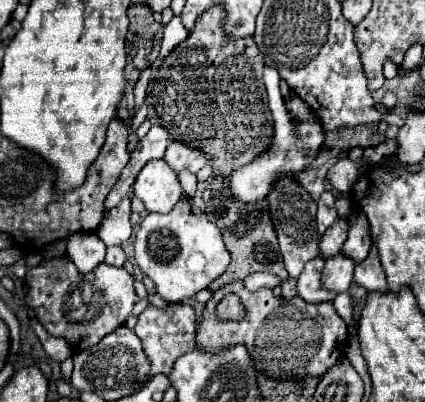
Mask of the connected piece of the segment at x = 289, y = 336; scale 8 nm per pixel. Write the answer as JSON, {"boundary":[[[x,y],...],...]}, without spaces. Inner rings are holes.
{"boundary":[[[234,281],[214,291],[212,299],[206,303],[196,331],[196,347],[204,353],[218,355],[238,343],[248,349],[256,373],[262,373],[270,379],[294,381],[304,377],[322,377],[344,353],[346,323],[334,311],[332,303],[310,305],[300,297],[274,297],[270,289],[248,291],[242,281]],[[226,293],[238,293],[246,305],[244,321],[230,325],[214,321],[214,309]],[[320,311],[324,311],[324,315]]]}

